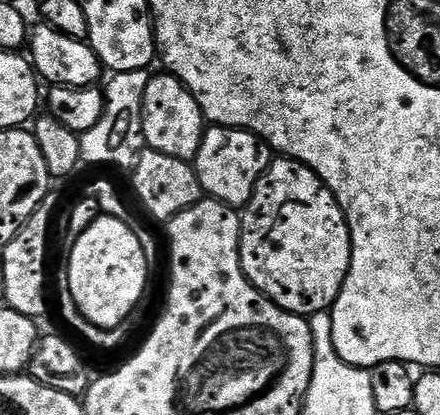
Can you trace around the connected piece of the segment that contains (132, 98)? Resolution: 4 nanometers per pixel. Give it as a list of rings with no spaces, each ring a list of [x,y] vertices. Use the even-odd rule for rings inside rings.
[[[141,69],[113,74],[109,78],[110,81],[108,79],[105,82],[104,111],[95,127],[80,135],[83,164],[114,165],[126,170],[133,168],[139,153],[145,148],[142,119],[143,91],[147,89],[151,76],[149,70]]]

